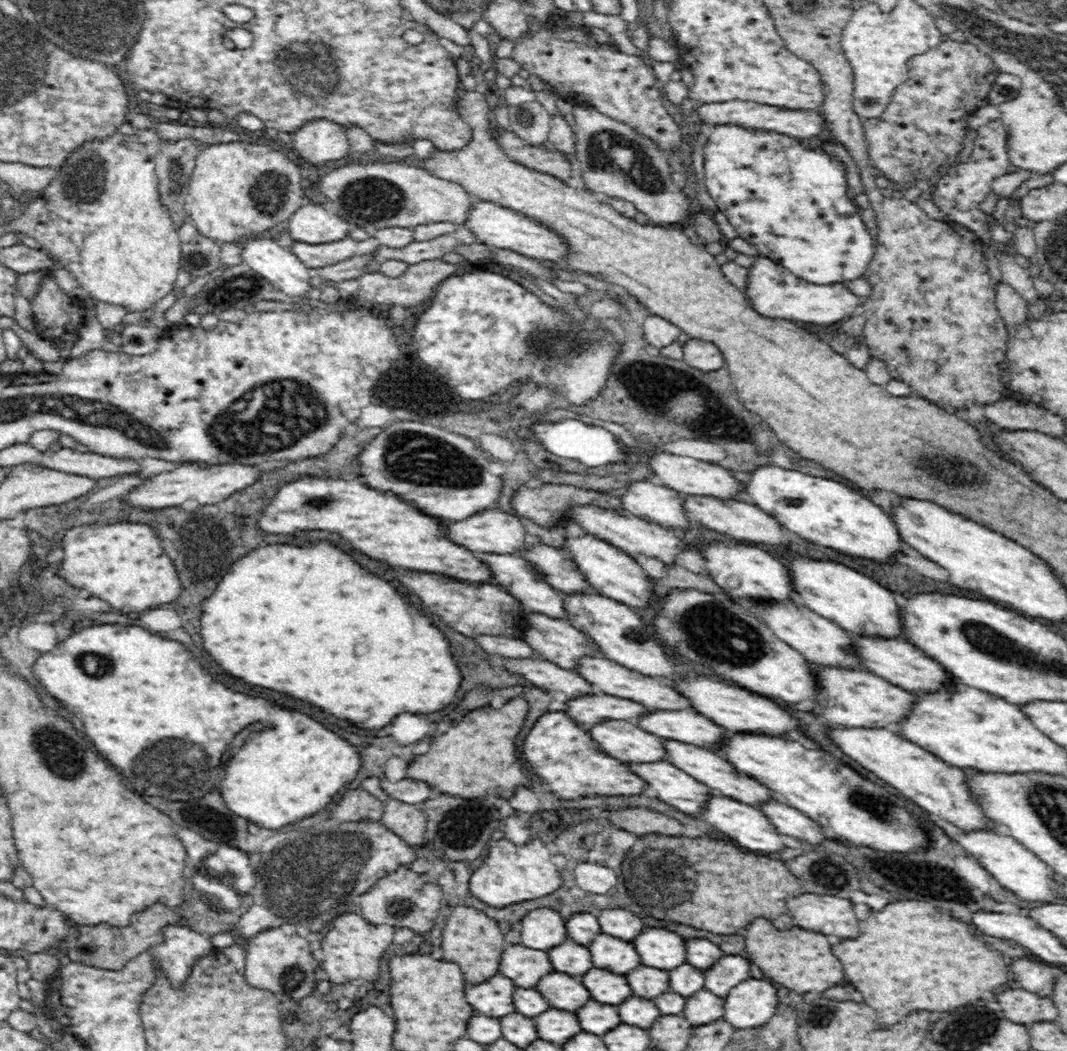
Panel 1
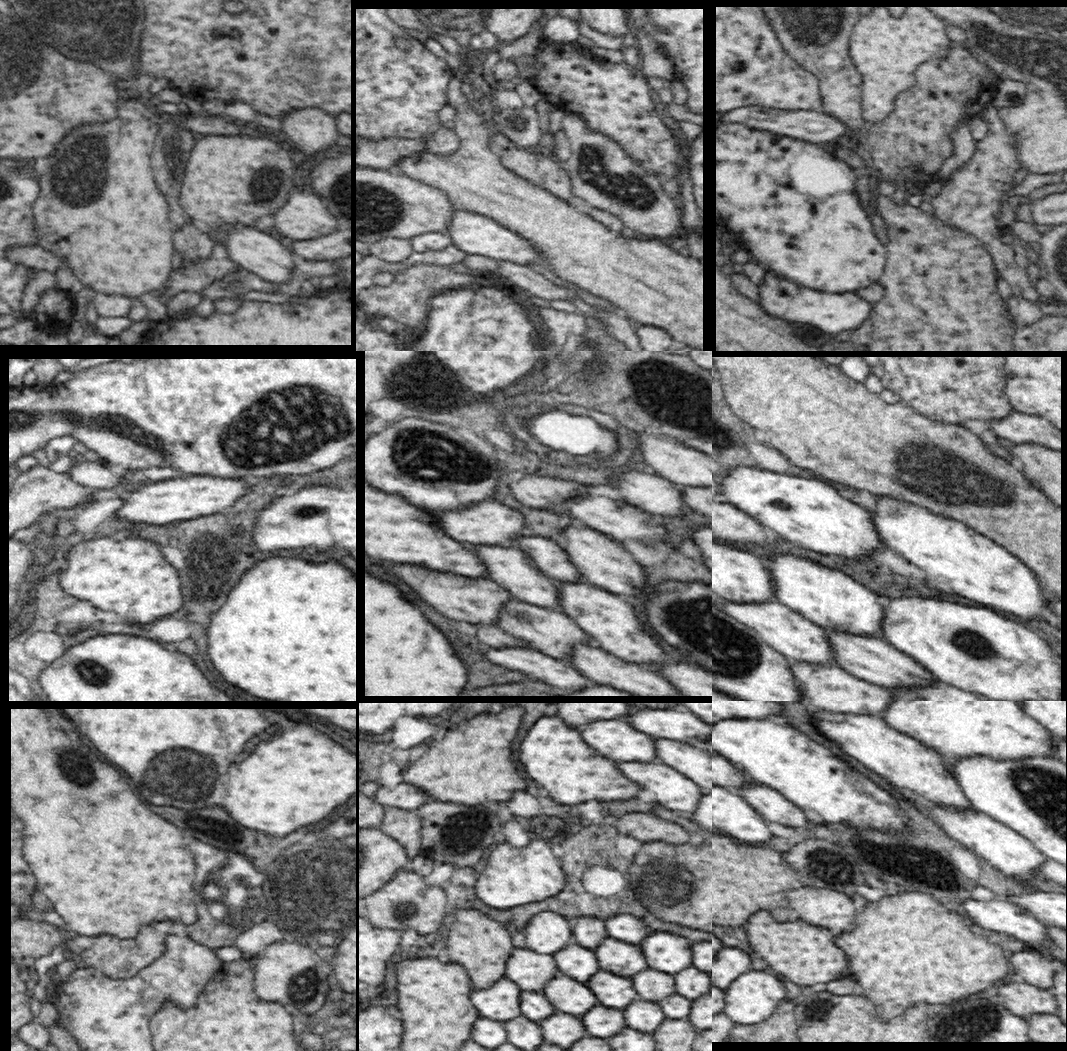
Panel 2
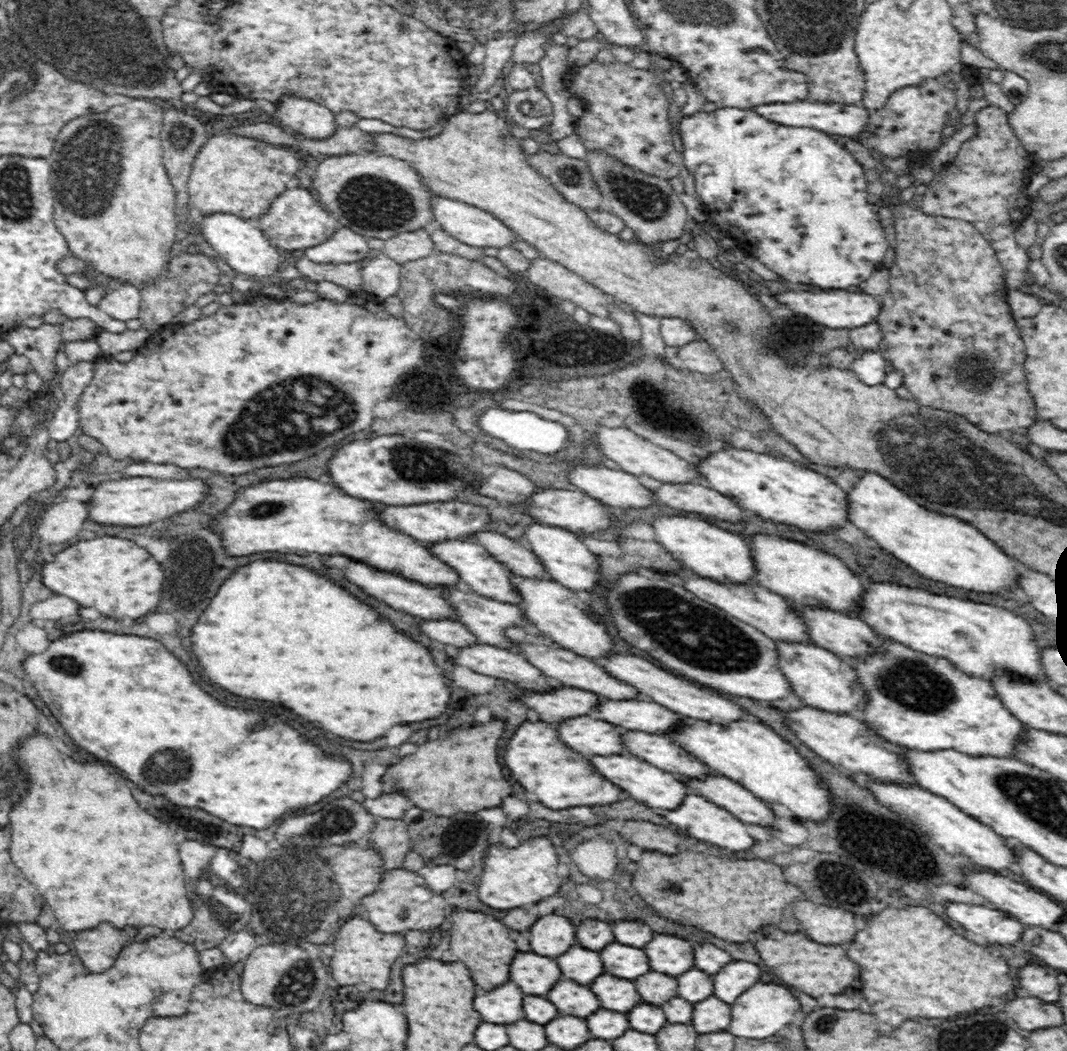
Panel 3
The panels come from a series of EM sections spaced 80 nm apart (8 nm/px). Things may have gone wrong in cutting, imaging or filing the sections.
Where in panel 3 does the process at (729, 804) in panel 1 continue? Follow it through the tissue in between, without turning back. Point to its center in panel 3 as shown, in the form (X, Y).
(702, 819)

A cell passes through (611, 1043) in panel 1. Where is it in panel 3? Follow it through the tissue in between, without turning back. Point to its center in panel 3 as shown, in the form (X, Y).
(635, 1049)

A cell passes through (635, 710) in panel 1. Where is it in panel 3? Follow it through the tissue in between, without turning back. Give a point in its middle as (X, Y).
(553, 708)

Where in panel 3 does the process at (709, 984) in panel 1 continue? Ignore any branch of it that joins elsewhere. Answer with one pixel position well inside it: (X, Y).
(737, 977)

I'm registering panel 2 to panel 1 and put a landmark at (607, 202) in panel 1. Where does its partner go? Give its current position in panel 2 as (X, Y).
(599, 211)

